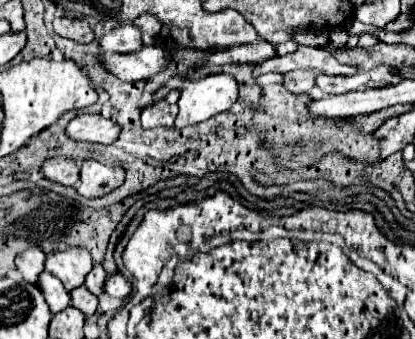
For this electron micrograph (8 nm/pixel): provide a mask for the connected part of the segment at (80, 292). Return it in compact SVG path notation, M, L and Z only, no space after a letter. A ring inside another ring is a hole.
M79 286L71 292L71 306L79 308L85 316L91 316L97 310L97 296L93 296L85 286Z

